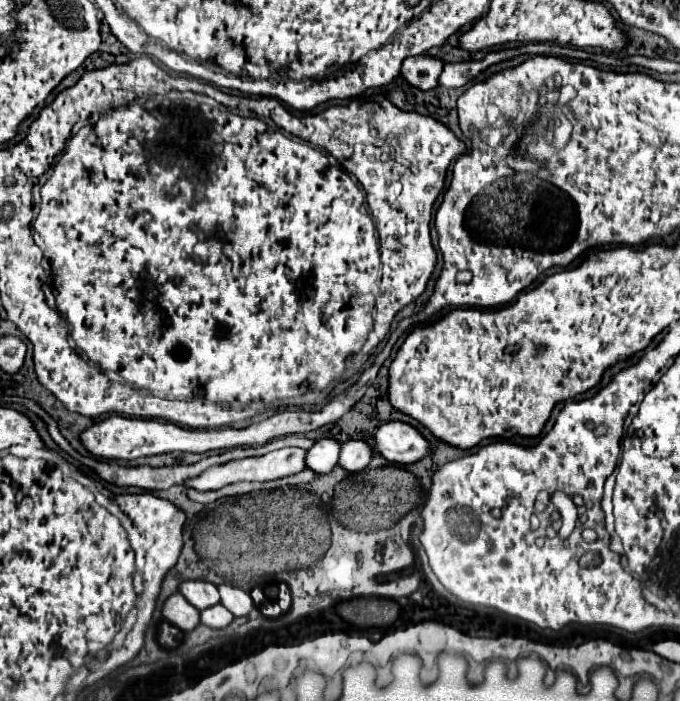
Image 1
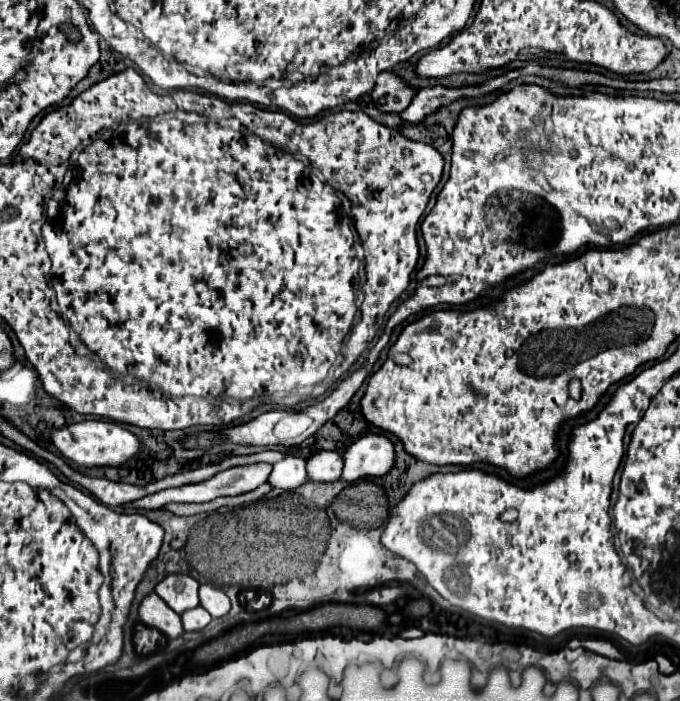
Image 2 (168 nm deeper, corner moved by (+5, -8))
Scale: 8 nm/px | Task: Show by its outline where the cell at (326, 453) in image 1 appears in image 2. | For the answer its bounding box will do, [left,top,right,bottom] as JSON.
[270,456,306,490]

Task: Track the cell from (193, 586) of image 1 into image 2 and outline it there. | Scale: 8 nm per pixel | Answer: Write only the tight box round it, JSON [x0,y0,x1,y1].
[156,574,200,614]

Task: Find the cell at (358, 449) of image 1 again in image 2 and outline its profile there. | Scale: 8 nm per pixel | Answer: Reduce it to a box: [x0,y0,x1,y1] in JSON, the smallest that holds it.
[308,450,342,482]

